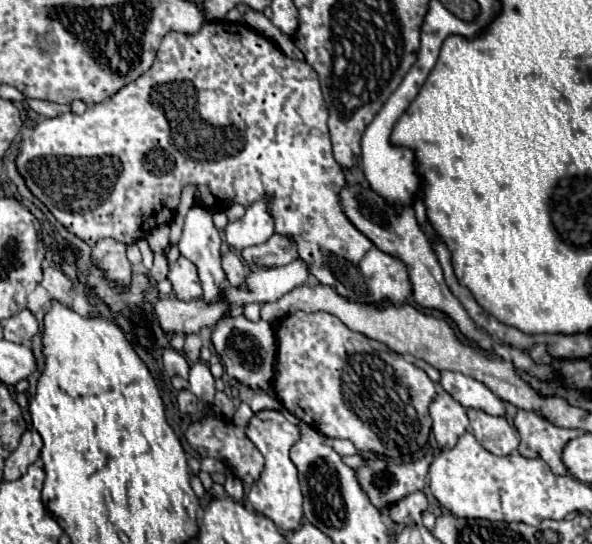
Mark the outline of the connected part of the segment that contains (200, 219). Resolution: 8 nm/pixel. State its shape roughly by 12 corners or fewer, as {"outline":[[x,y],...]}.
{"outline":[[194,203],[184,217],[180,255],[198,267],[204,301],[220,295],[220,231]]}

